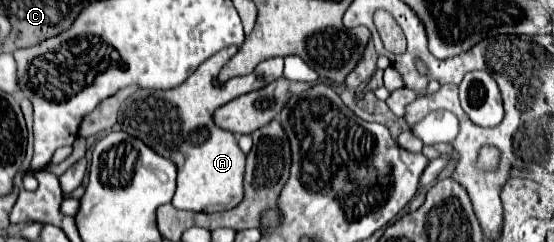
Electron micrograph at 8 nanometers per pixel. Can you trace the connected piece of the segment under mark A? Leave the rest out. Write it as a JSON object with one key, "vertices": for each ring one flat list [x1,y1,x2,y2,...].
{"vertices":[[235,45,207,58,193,74,175,90,143,90,137,88,121,106,117,126,131,136,141,138,155,152,171,158,177,164,177,190,173,196,175,208,193,212,223,212,237,206,243,200,243,172,245,154,237,146,235,134,229,134,213,124,209,130,211,114,231,102,233,98,259,90,283,76,283,58,263,60,259,70,247,76,231,78,225,84,217,84,217,74,223,64,236,54]]}

